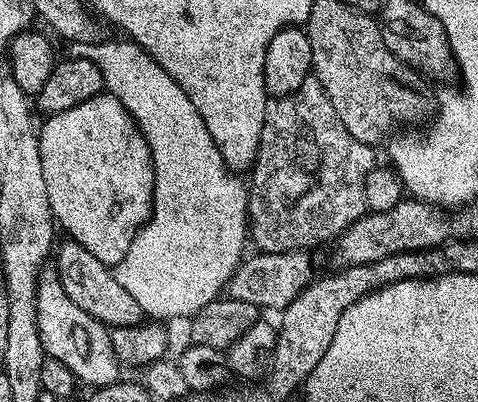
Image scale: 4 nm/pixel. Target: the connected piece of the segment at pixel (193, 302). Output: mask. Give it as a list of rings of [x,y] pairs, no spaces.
[[[101,39],[95,43],[76,43],[70,53],[74,57],[90,59],[102,71],[102,79],[107,92],[113,93],[126,107],[126,111],[136,121],[140,134],[150,147],[154,163],[154,195],[152,196],[152,213],[148,221],[134,235],[126,259],[115,266],[114,272],[118,283],[135,299],[145,318],[155,319],[160,323],[176,321],[179,317],[195,317],[206,303],[217,300],[222,290],[232,280],[236,268],[245,256],[244,241],[250,237],[248,220],[249,186],[243,176],[237,175],[222,159],[202,115],[190,103],[186,91],[162,71],[162,67],[141,45],[135,45],[130,39],[107,41]]]

